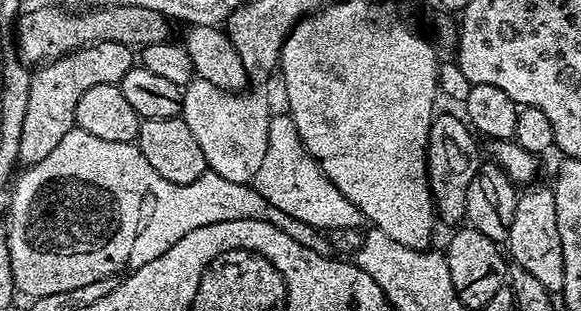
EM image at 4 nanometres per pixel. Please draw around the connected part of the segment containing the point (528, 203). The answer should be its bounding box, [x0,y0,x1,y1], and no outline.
[507,184,563,292]

